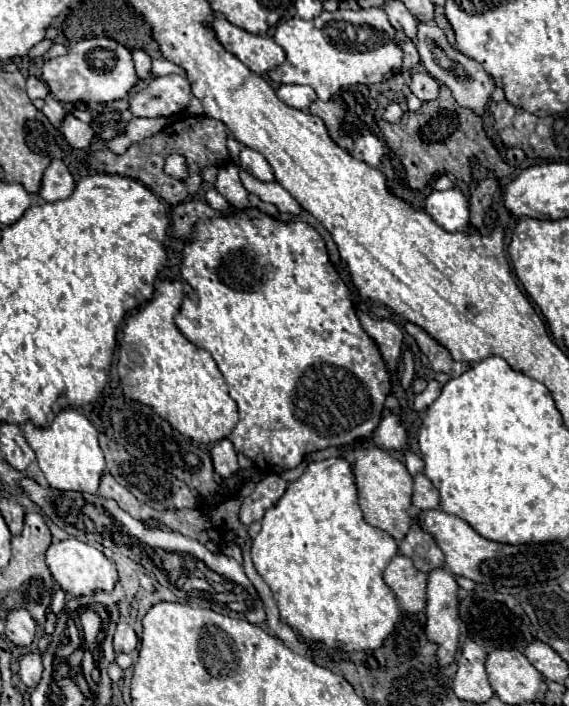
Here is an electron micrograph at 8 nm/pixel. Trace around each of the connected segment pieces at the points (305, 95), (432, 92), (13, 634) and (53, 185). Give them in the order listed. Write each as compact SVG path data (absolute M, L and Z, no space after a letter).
M281 85L277 89L277 97L295 109L307 109L317 99L309 85Z
M417 71L411 75L411 91L421 101L435 101L439 97L439 81L429 73Z
M23 609L19 611L11 611L5 619L5 635L11 643L15 643L17 647L27 647L33 643L35 639L35 621L31 619L31 615Z
M53 159L51 165L43 173L39 197L43 201L67 199L67 195L71 195L73 187L75 187L75 181L73 181L73 175L69 173L69 169L65 167L65 163L61 159Z

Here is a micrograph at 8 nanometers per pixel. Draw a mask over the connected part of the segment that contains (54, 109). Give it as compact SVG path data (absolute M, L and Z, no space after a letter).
M49 93L47 97L45 97L45 105L43 105L43 109L41 109L45 115L47 115L47 119L59 129L61 127L61 121L63 121L63 115L65 115L65 109L63 109L63 105Z

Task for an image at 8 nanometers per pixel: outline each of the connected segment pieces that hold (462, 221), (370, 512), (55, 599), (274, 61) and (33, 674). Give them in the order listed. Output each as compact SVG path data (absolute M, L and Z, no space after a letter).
M455 187L447 191L433 191L427 197L425 211L445 231L465 231L469 227L469 201Z
M369 447L353 453L353 473L359 489L359 505L367 523L387 531L397 543L401 543L411 529L409 509L413 495L413 477L405 469L405 465L399 459L391 457L387 451L379 447Z
M57 587L52 595L50 603L51 611L58 616L65 608L66 602L66 593L61 588Z
M219 15L209 23L209 27L217 41L257 75L269 73L285 59L285 51L269 35L253 35Z
M27 653L21 659L21 669L19 677L27 687L37 687L43 675L43 665L41 665L41 655L39 653Z

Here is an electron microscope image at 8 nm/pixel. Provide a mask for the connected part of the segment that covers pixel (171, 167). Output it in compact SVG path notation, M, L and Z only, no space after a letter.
M169 155L165 159L165 173L177 181L183 181L185 179L185 157L183 155Z

